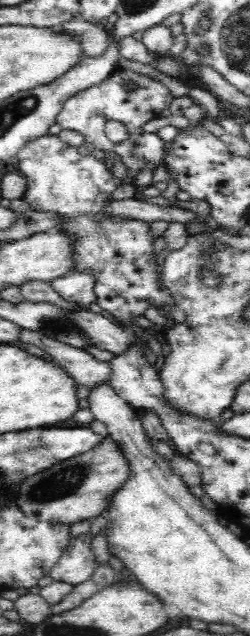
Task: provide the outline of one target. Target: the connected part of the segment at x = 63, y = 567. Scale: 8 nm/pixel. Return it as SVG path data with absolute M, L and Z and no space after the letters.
M81 534L69 543L53 565L50 576L53 581L69 582L71 585L83 584L93 572L98 572L95 555L91 550L94 537Z

